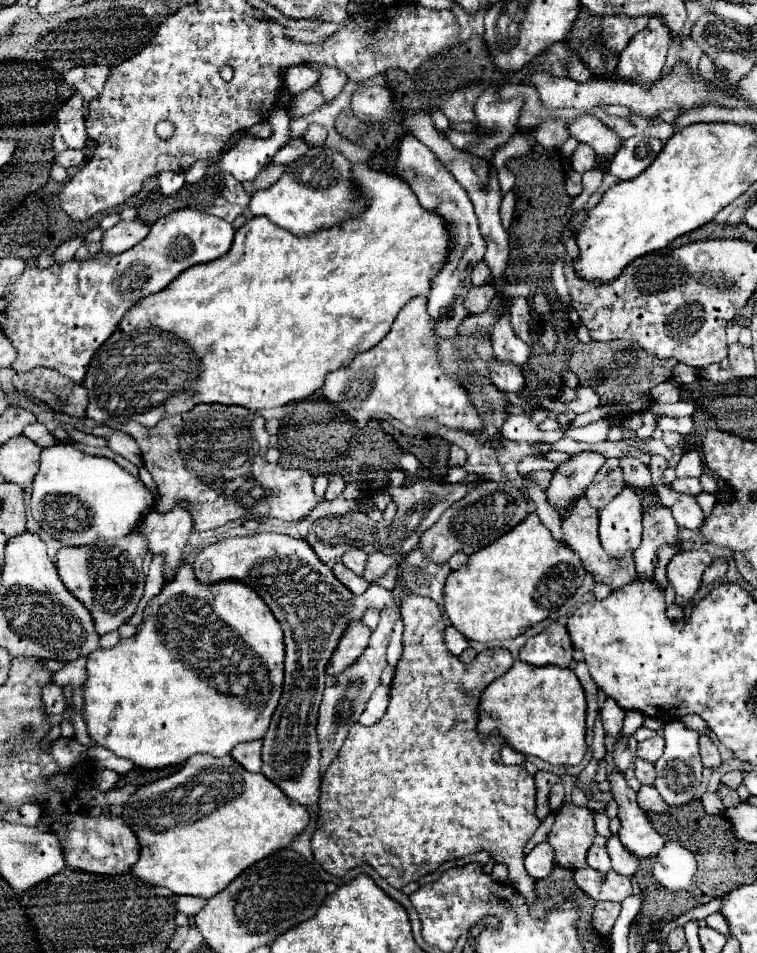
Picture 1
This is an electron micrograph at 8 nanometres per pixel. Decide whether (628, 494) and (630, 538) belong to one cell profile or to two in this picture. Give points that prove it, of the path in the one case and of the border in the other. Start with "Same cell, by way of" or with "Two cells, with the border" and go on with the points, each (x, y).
Same cell, by way of (632, 538)

